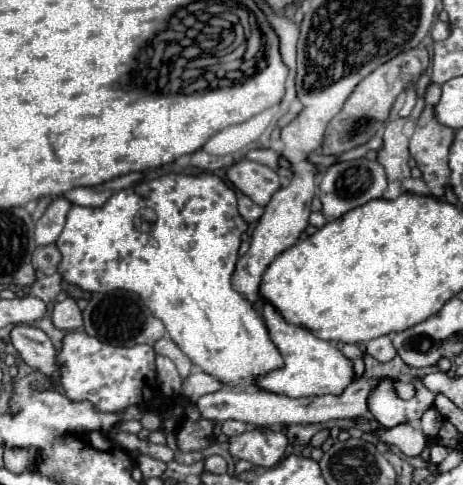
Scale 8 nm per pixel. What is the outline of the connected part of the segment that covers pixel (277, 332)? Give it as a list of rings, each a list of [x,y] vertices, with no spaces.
[[[264,303],[262,307],[268,331],[272,341],[278,345],[282,357],[284,357],[284,367],[278,371],[272,371],[256,381],[260,389],[288,395],[288,397],[314,397],[314,395],[340,395],[354,379],[354,365],[350,359],[346,359],[332,343],[318,339],[304,327],[290,325],[282,319],[280,313],[270,303]]]

